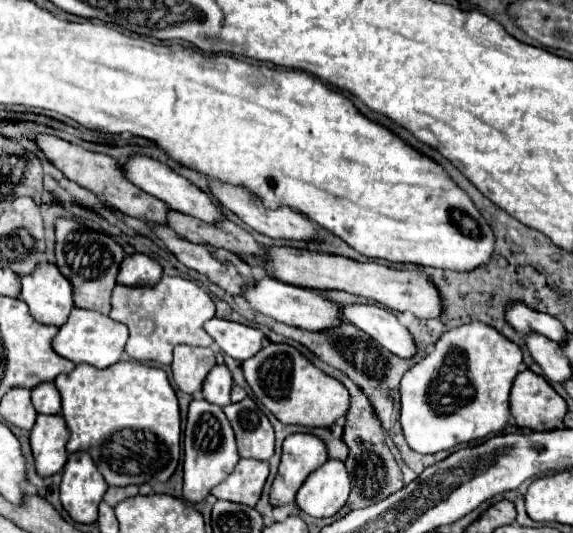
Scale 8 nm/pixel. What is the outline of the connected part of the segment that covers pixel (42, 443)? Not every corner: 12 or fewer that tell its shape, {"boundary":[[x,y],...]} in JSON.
{"boundary":[[39,414],[31,450],[41,476],[67,462],[67,424],[61,414]]}

